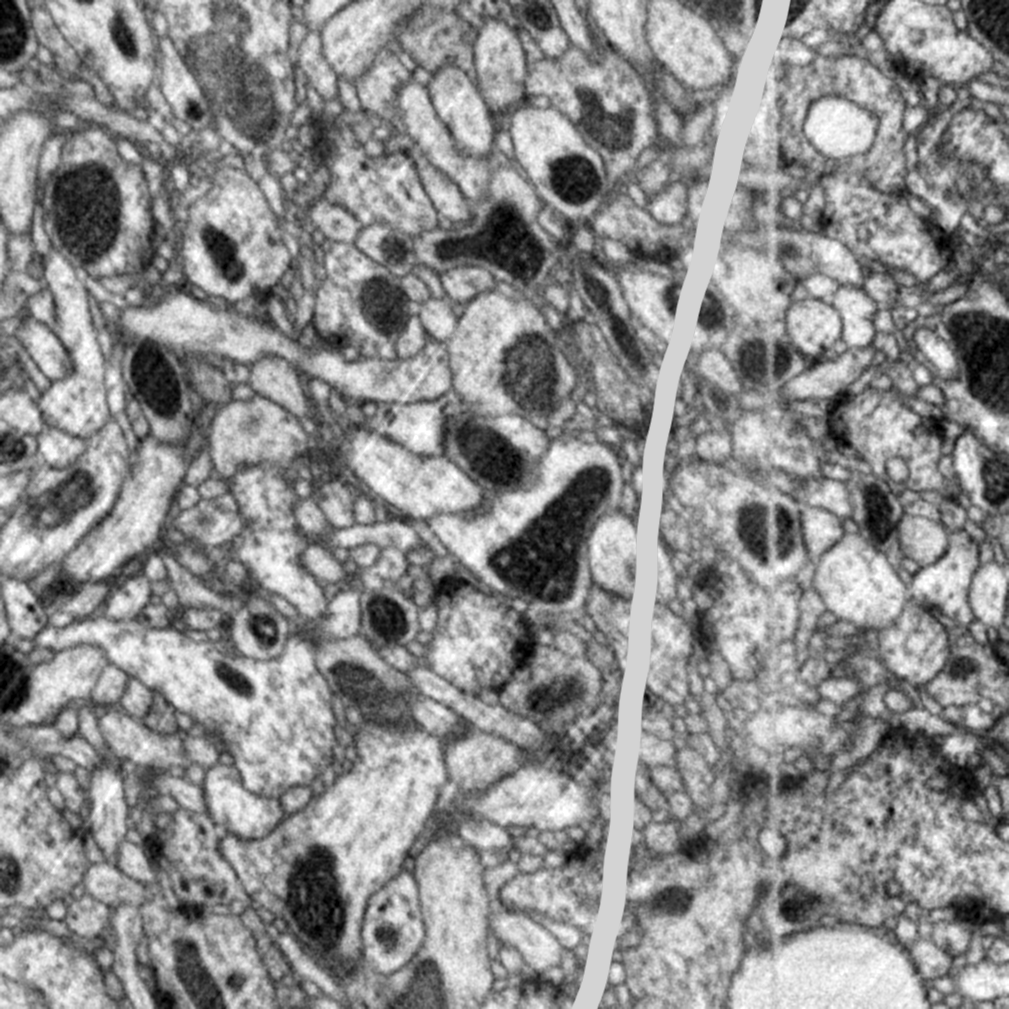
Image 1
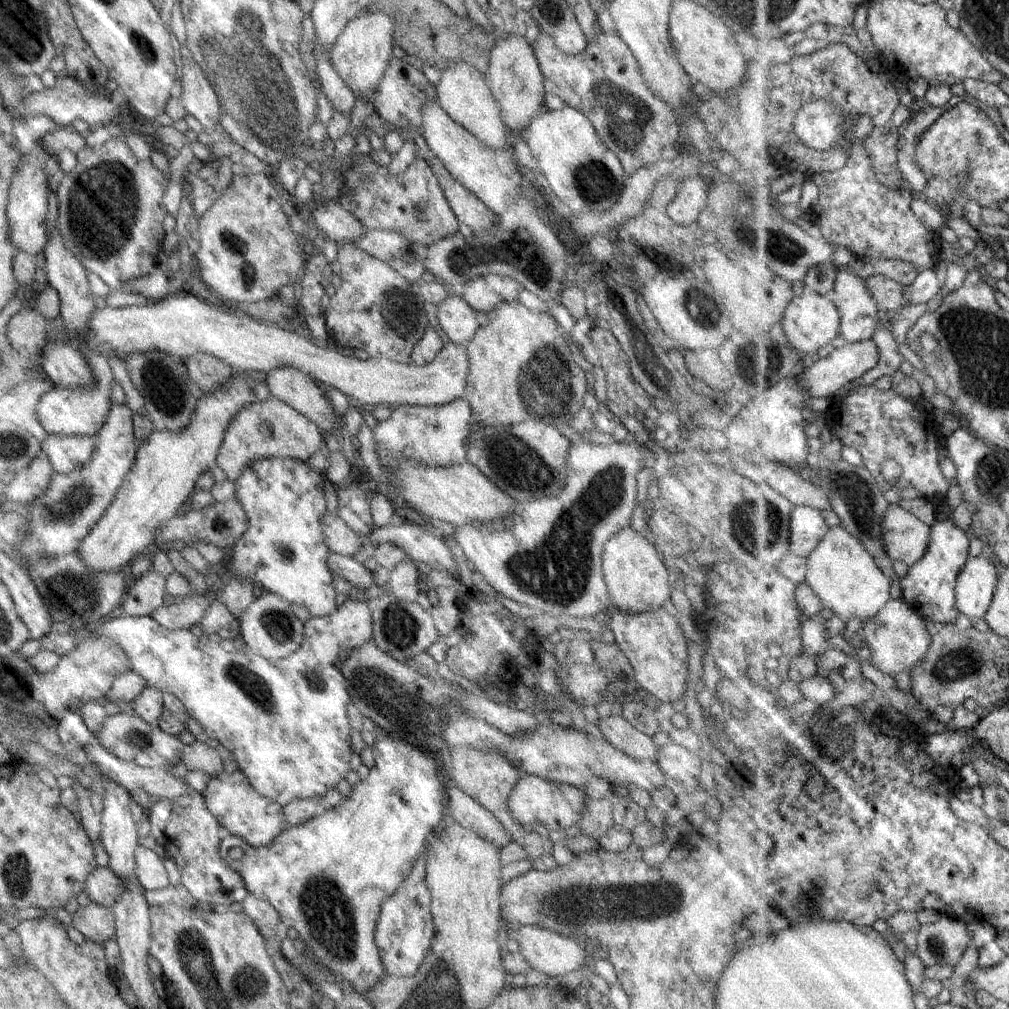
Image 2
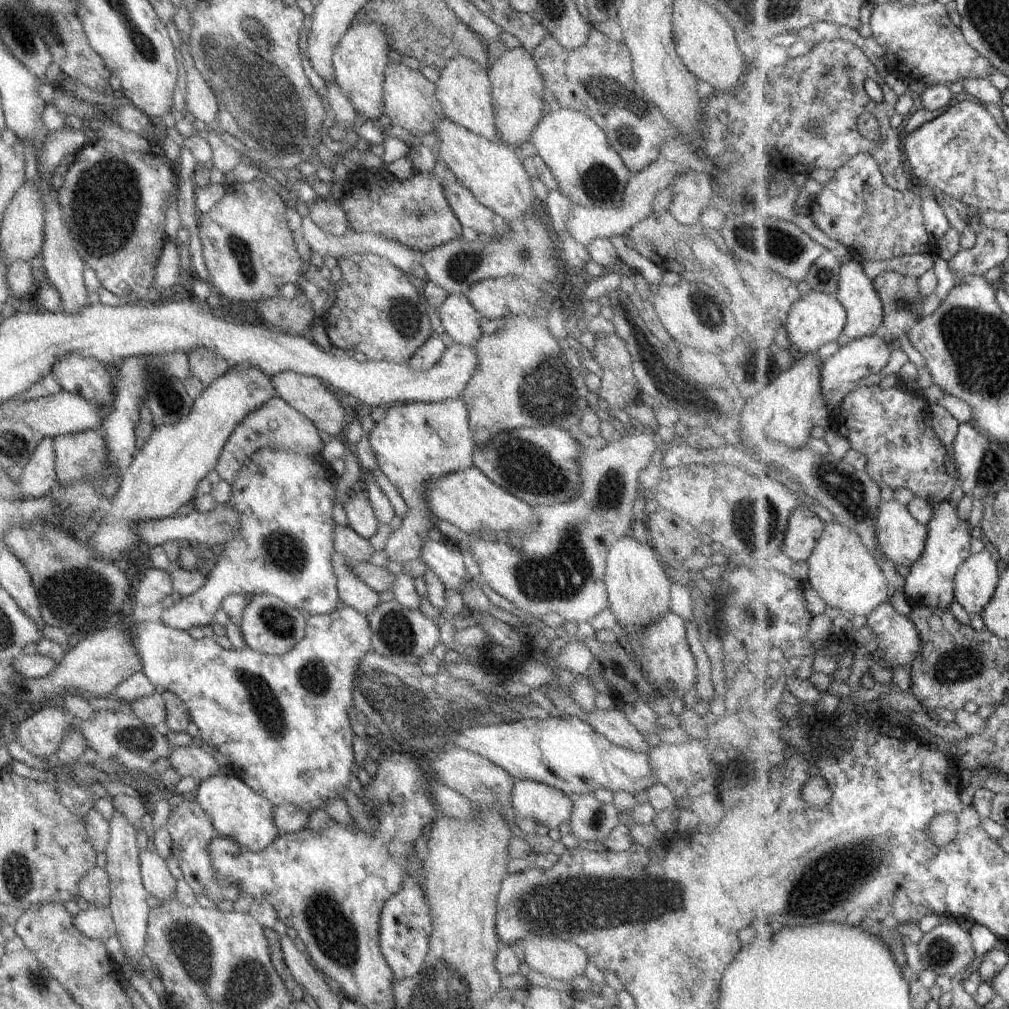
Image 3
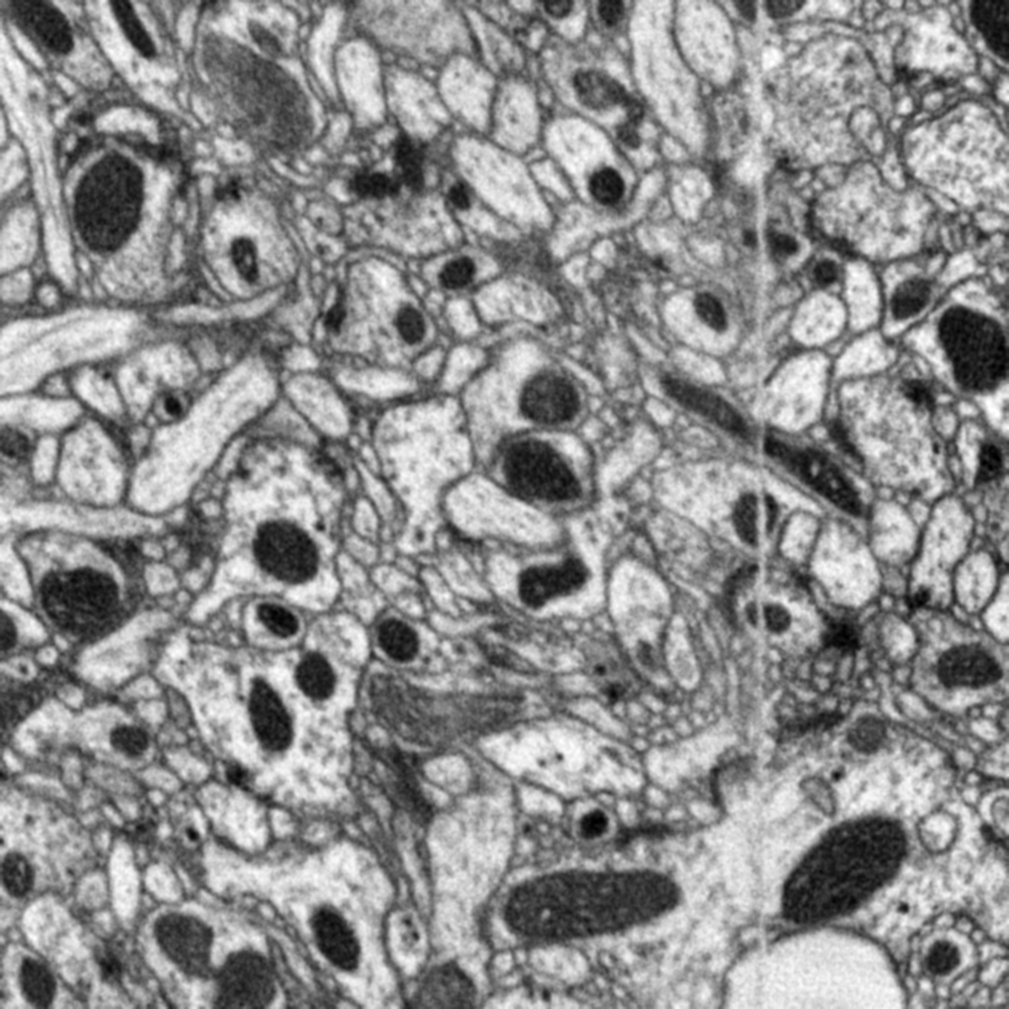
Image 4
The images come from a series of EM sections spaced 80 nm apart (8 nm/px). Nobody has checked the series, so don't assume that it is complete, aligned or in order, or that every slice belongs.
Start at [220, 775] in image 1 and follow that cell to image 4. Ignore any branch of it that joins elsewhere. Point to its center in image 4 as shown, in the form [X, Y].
[235, 817]

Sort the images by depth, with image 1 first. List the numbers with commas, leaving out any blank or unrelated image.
1, 2, 3, 4

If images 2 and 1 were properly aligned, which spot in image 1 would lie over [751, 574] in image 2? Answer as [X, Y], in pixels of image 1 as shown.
[763, 576]

